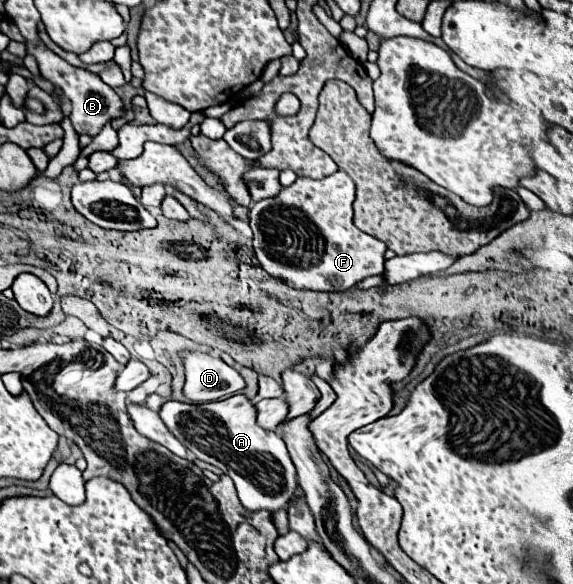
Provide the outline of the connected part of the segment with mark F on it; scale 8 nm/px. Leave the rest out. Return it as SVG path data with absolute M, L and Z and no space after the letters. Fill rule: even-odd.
M336 171L320 181L298 177L290 187L284 187L276 197L262 199L250 207L250 229L254 233L252 247L258 265L270 273L274 279L284 281L292 289L308 291L346 291L358 281L380 275L384 271L384 251L386 247L372 235L362 233L352 223L352 203L356 195L356 185L352 179Z

